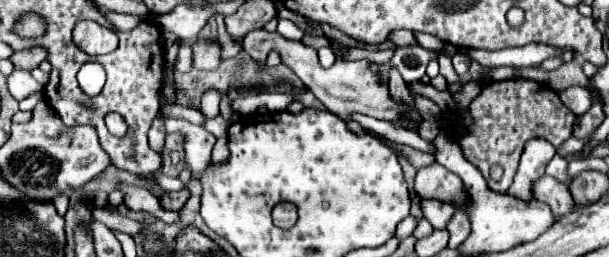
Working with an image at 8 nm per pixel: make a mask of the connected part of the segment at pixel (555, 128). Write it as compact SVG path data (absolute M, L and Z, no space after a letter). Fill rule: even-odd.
M508 79L494 81L482 89L482 93L470 103L470 113L476 119L470 129L454 129L458 145L462 147L464 157L476 165L488 185L494 191L506 191L512 185L512 177L516 175L516 167L524 149L524 143L532 137L544 137L554 147L566 141L572 135L576 115L560 101L558 93L548 85L536 83L532 79ZM492 165L502 165L504 175L500 181L490 177Z

